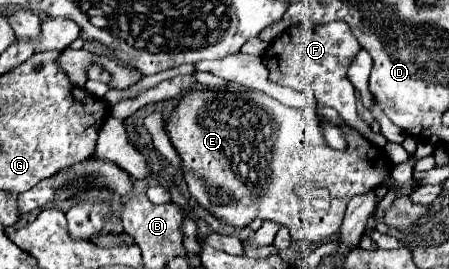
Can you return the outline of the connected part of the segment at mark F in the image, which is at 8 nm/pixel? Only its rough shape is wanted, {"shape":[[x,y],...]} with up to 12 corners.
{"shape":[[344,21],[290,25],[264,53],[272,83],[312,93],[379,147],[360,121]]}

